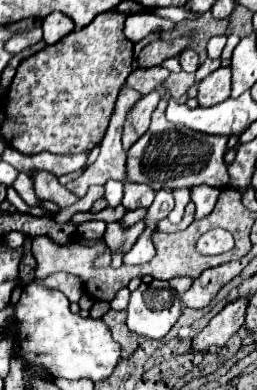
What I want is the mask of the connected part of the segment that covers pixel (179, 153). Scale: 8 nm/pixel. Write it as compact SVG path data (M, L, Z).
M164 90L162 92L162 98L160 98L160 104L158 104L158 108L156 108L156 112L154 112L154 116L152 116L152 124L150 124L150 128L148 128L148 132L128 150L128 180L130 182L142 182L142 184L148 184L148 186L152 186L154 190L174 190L174 188L192 188L192 186L196 186L196 184L206 184L206 186L218 186L218 170L222 170L224 168L224 172L226 172L226 176L228 176L228 170L226 170L226 164L224 164L224 152L226 152L226 142L228 142L228 138L226 136L210 136L210 134L202 134L202 132L194 132L194 130L188 130L188 128L182 128L182 126L174 126L174 124L170 124L168 120L166 120L166 116L164 116L164 112L166 112L166 98L170 96L170 92L168 90Z

